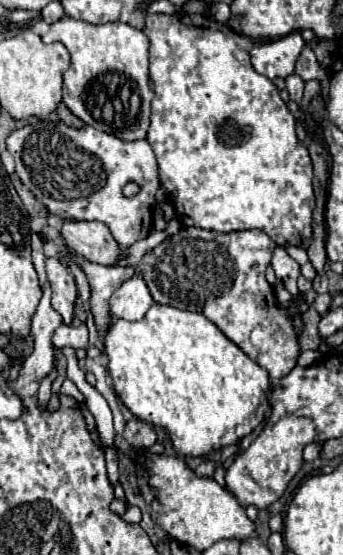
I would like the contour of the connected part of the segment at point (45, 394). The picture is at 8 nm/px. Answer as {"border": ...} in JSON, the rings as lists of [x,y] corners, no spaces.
{"border":[[[53,369],[51,375],[41,381],[41,387],[39,387],[39,405],[41,405],[41,409],[45,409],[45,403],[51,399],[51,383],[53,383],[55,377],[57,377],[57,371]]]}

